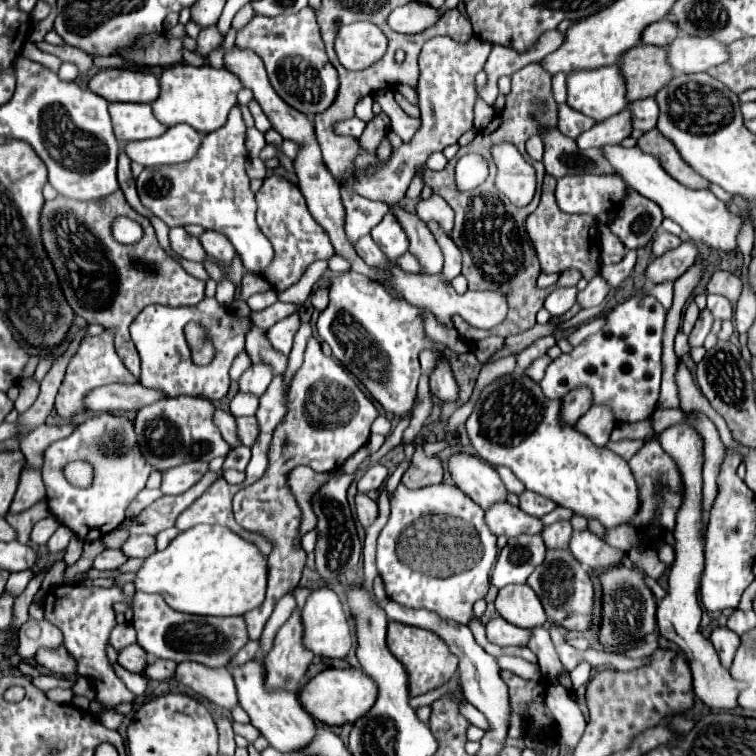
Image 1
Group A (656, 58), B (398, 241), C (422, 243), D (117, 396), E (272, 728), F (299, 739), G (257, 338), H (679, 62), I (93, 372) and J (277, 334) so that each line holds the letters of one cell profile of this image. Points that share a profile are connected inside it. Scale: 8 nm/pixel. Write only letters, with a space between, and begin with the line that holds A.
A
B
C
D
E F
G
H
I
J

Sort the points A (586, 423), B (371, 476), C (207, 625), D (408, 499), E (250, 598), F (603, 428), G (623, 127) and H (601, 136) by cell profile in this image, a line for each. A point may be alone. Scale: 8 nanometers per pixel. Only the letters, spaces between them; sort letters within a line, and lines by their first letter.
A F
B
C
D
E
G H

